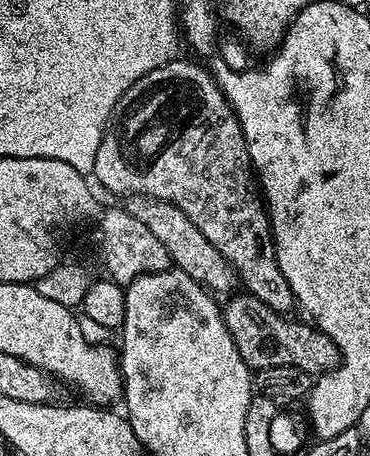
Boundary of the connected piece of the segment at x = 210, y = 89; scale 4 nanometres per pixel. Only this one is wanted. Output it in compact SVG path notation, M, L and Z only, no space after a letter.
M176 58L170 60L165 66L161 66L157 70L153 70L149 74L145 74L137 82L133 82L133 86L129 86L129 90L125 90L125 94L121 94L121 98L117 102L117 106L113 110L109 121L109 135L104 139L102 146L99 148L99 159L97 161L97 176L103 179L103 184L111 192L123 192L127 188L127 156L135 159L135 164L139 168L144 168L147 173L143 176L142 191L147 196L156 200L167 201L179 207L189 221L197 226L198 230L213 244L232 265L238 279L241 281L242 287L246 289L250 295L255 296L261 302L265 302L265 306L269 306L275 312L284 314L290 313L296 307L295 296L291 293L289 282L285 282L285 274L281 274L281 270L277 266L277 258L275 257L275 240L271 236L271 217L267 214L267 206L263 198L262 191L257 183L255 169L251 166L249 158L249 150L245 142L245 134L241 130L239 120L235 117L235 111L231 109L231 103L227 101L227 95L219 87L219 81L214 75L211 76L199 64L194 64L191 60L183 60L184 58Z

